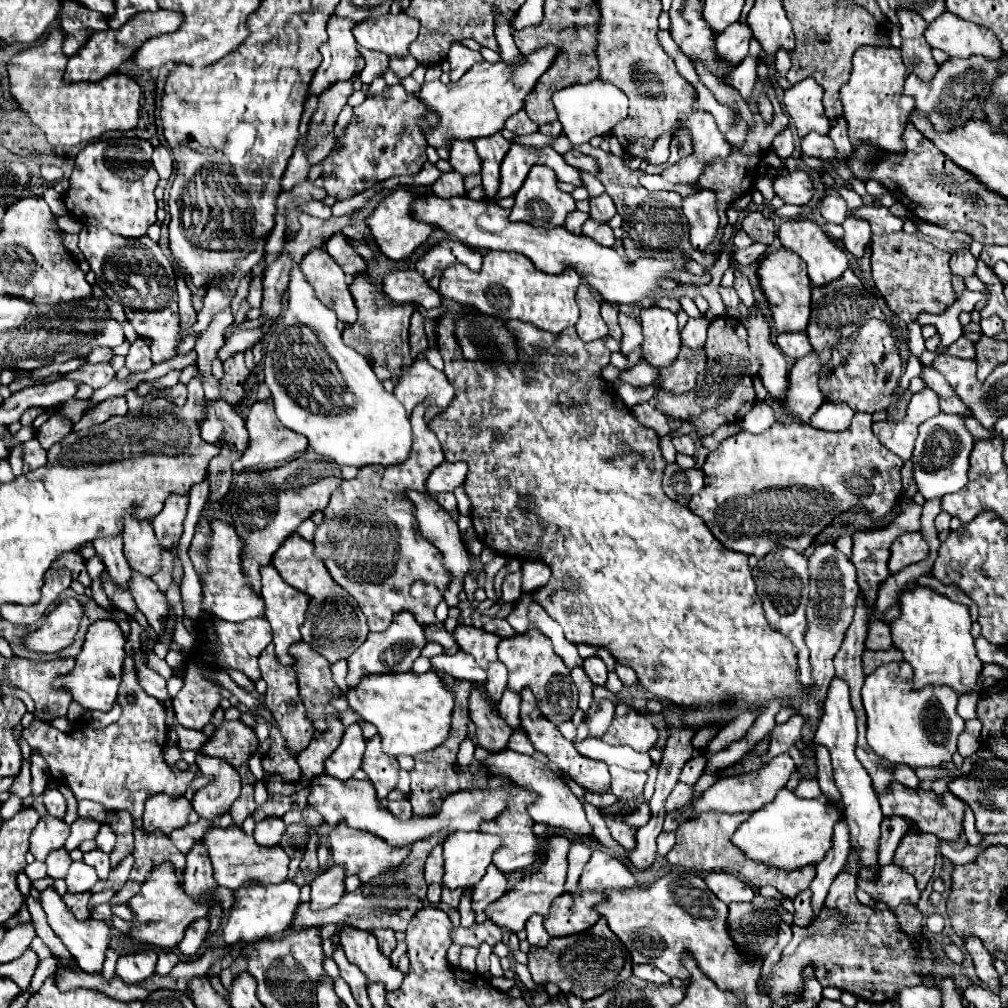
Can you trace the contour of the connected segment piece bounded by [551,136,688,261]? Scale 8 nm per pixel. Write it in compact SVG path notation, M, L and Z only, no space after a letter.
M558 136L551 144L553 148L560 155L564 155L571 149L576 149L584 155L590 155L598 161L598 179L602 181L602 185L606 187L606 193L612 197L614 205L616 205L616 211L624 217L622 219L622 241L624 241L624 247L626 251L630 253L630 261L636 259L636 255L632 253L632 247L638 247L638 245L644 245L648 243L648 249L652 251L650 257L656 257L654 251L660 251L660 249L670 249L670 227L688 227L686 223L686 217L682 215L682 197L674 191L658 191L658 193L652 193L648 189L644 189L638 179L643 174L641 170L632 170L622 165L622 161L612 155L612 153L604 153L602 149L598 147L592 147L590 143L582 143L582 145L573 145L566 136Z

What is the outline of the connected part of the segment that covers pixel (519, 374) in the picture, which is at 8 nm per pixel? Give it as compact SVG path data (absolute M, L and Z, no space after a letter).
M444 313L442 319L436 325L438 335L438 349L444 359L444 373L454 383L456 395L446 411L436 415L430 421L430 429L436 433L438 441L442 443L446 461L466 461L468 463L468 475L464 481L464 489L472 501L472 525L478 533L478 539L482 539L484 545L494 549L500 555L510 555L518 559L542 559L552 569L552 577L546 583L546 587L536 589L534 599L546 609L546 613L560 623L564 629L564 635L572 643L586 643L594 647L608 649L614 659L622 665L630 665L638 681L644 685L644 689L660 699L674 703L682 709L706 709L706 707L724 707L724 705L744 705L750 709L766 709L772 701L780 701L782 707L790 707L798 713L798 709L810 701L810 693L806 693L806 687L798 679L798 657L796 649L790 647L790 641L776 633L770 623L764 617L764 609L760 603L760 597L756 593L756 585L752 581L752 573L748 567L748 555L726 549L716 537L710 533L710 529L704 525L698 515L694 515L688 507L678 505L676 501L670 501L662 491L662 471L666 467L664 457L660 455L658 447L658 435L640 425L638 419L634 419L632 411L622 403L622 399L614 393L608 393L606 381L600 377L600 369L610 363L610 351L606 349L604 341L590 341L584 343L574 327L564 329L558 335L552 335L548 331L542 331L534 325L522 323L522 321L508 321L508 329L516 335L518 343L518 363L514 365L498 365L498 367L486 367L480 361L468 361L462 357L462 351L454 337L454 319L458 315Z

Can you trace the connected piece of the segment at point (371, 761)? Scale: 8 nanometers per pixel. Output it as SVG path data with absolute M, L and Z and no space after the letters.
M378 735L366 741L362 769L376 787L378 799L382 799L396 787L400 765L396 757L390 757L382 751L381 737Z

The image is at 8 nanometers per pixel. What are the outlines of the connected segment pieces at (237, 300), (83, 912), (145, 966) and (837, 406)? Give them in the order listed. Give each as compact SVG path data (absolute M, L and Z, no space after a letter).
M250 272L241 280L239 287L237 289L236 295L231 303L233 316L236 315L236 312L239 308L240 303L247 297L249 292L249 282L251 281Z
M86 891L86 893L66 893L62 899L66 901L68 909L74 913L74 917L78 919L88 919L90 913L88 913L88 901L90 901L92 893Z
M138 951L138 953L126 953L120 955L116 965L116 975L122 977L126 983L138 983L144 981L154 973L156 967L156 951Z
M824 401L822 407L810 419L810 425L826 431L844 431L850 425L852 417L854 417L854 411L850 409L850 405Z

